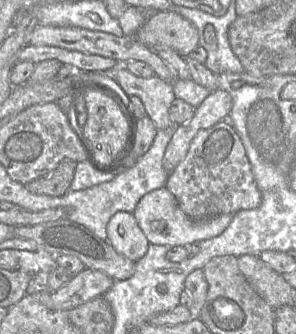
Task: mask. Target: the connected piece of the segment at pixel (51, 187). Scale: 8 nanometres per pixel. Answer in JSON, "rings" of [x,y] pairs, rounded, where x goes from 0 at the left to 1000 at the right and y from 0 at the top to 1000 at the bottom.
{"rings":[[[216,476],[189,503],[149,527],[81,551],[108,581],[196,590],[233,572],[250,533],[260,485]]]}

